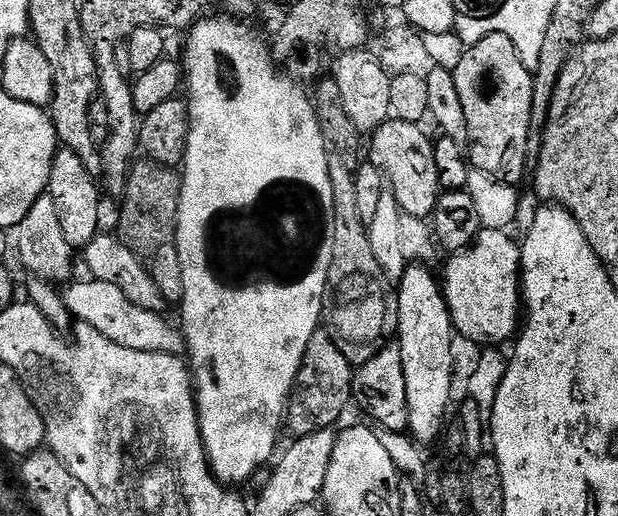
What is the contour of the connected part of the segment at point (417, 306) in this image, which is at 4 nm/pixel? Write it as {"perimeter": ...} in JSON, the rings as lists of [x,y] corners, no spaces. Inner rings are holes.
{"perimeter":[[[423,263],[408,264],[397,281],[399,295],[399,331],[397,344],[401,363],[405,363],[405,395],[409,395],[407,428],[416,442],[440,440],[445,429],[447,404],[451,401],[451,376],[455,361],[451,358],[453,326],[447,300],[443,297],[441,281]]]}

